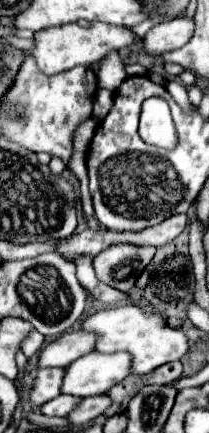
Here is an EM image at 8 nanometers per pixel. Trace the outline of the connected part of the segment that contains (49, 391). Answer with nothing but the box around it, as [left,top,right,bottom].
[29,368,63,408]

